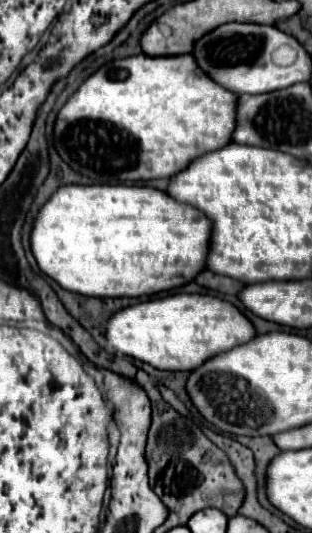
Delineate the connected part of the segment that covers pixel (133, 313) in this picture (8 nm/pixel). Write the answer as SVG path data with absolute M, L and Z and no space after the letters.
M175 293L123 307L105 323L105 341L119 355L167 371L191 371L215 353L247 343L253 335L255 329L249 319L231 303L211 295L189 293Z

